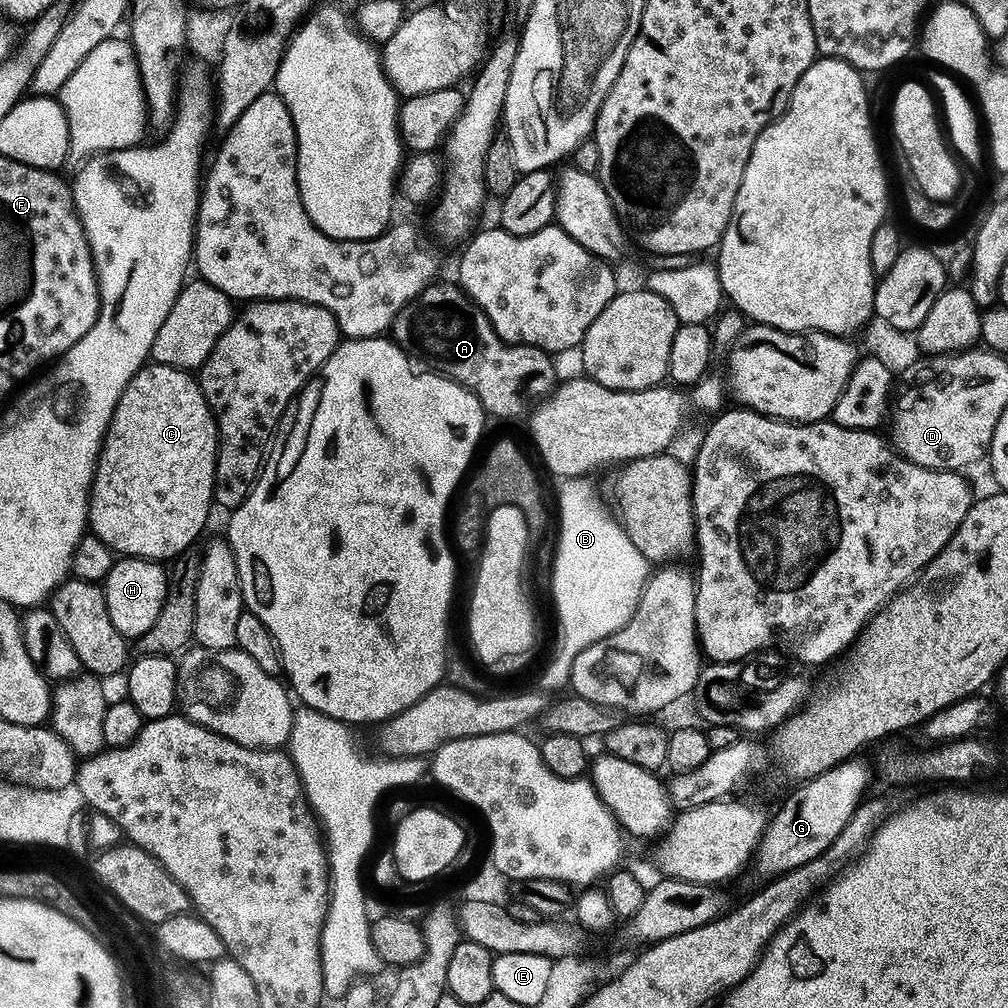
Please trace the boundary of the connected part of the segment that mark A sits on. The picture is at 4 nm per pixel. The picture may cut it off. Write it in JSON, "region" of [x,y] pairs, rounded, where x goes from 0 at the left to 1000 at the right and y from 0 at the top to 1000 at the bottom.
{"region":[[[437,281],[426,282],[407,301],[401,303],[401,307],[393,313],[393,317],[389,320],[388,336],[392,337],[406,354],[414,358],[422,357],[425,360],[422,362],[426,366],[466,386],[485,414],[493,413],[496,417],[523,414],[532,402],[538,400],[543,393],[547,393],[548,388],[552,386],[554,374],[552,365],[548,362],[549,354],[537,345],[525,341],[503,341],[490,327],[486,315],[482,315],[480,309],[462,293],[455,281]]]}

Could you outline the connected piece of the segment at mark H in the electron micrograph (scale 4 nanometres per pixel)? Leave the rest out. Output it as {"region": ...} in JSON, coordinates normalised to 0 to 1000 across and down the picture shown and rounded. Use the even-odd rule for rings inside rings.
{"region":[[[125,552],[116,555],[115,560],[105,569],[101,577],[105,605],[113,624],[124,633],[136,633],[145,629],[161,605],[165,595],[168,568],[162,559],[154,556],[142,556],[136,552]]]}

